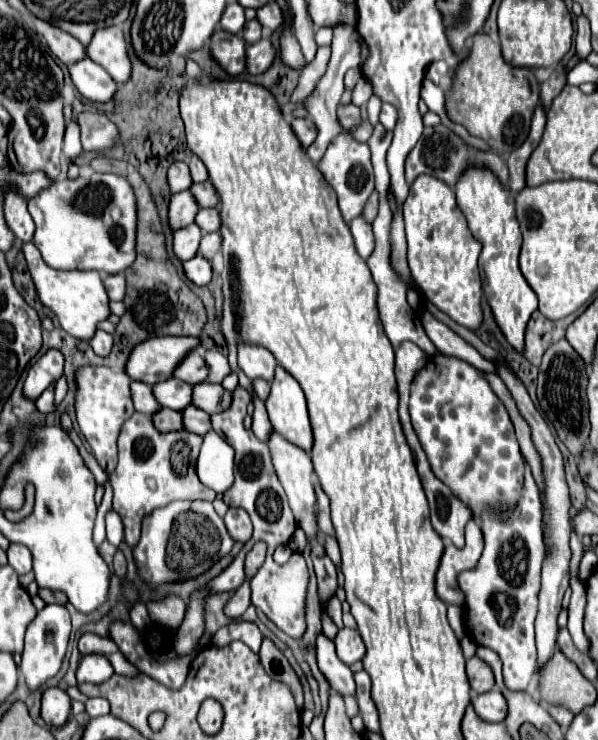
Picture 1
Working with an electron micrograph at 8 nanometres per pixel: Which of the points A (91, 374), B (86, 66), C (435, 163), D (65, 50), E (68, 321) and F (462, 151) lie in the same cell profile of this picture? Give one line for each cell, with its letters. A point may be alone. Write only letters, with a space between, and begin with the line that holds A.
A
B
C F
D
E

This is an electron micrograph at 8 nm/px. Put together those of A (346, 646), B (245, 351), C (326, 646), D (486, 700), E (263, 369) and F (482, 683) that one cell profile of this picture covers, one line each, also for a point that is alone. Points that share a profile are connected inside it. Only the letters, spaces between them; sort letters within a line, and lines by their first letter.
A
B E
C
D
F

